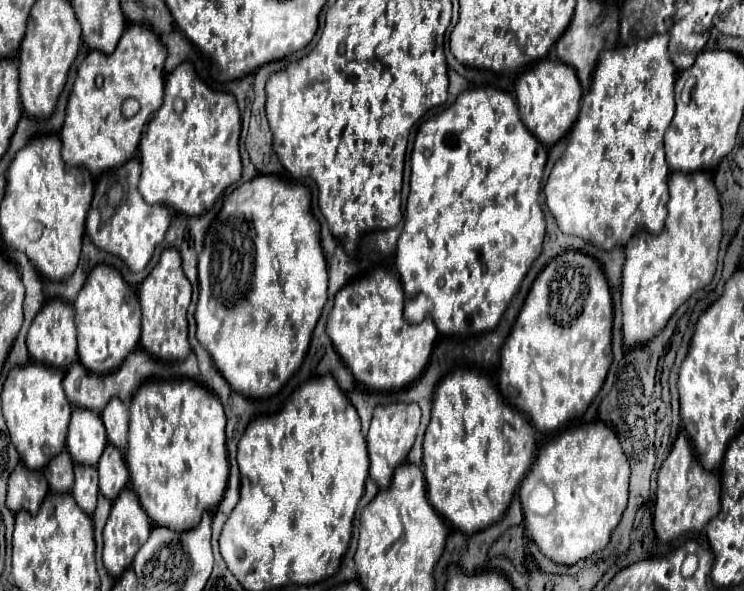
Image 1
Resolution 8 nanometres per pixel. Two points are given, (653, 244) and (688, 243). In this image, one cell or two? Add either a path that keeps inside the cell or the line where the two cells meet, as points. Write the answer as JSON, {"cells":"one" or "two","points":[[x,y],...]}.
{"cells":"one","points":[[670,242]]}

